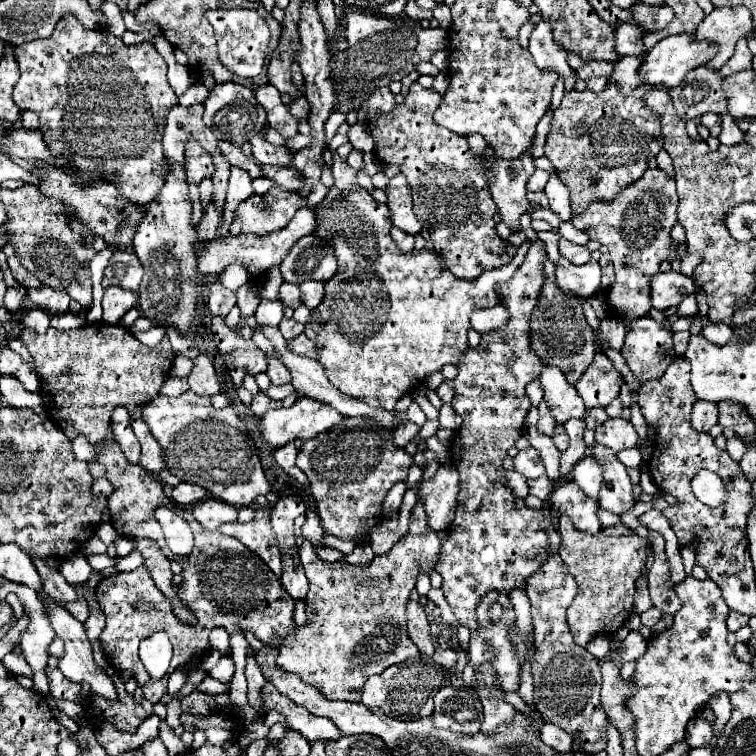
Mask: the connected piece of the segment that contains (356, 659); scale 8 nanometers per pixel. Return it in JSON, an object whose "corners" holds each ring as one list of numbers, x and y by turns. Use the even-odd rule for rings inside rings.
{"corners":[[418,503,410,517,410,531,400,539,398,545,388,555,376,557,370,565,350,567,348,563,328,563,318,559,310,541,300,545,300,561,310,581,310,591,306,597,308,623,286,635,280,647,276,665,298,675,306,685,316,687,330,701,360,701,362,687,370,675,380,675,390,665,402,663,408,657,416,657,420,651,406,635,406,603,408,595,416,585,418,573,430,573,438,563,440,539,426,525,426,513,422,503]]}

